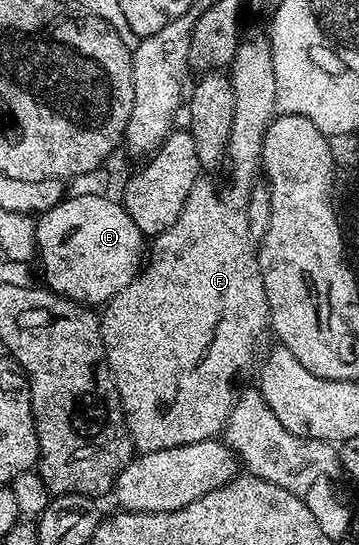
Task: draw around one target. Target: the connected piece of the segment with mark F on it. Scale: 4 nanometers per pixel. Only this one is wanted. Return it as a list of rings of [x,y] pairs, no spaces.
[[[257,29],[244,30],[243,36],[238,40],[237,50],[233,56],[231,72],[228,79],[233,84],[233,98],[235,99],[235,115],[231,119],[231,135],[229,136],[229,148],[227,150],[228,160],[233,160],[233,170],[229,173],[229,178],[222,185],[216,185],[213,181],[198,180],[195,187],[191,187],[191,195],[187,195],[187,203],[183,203],[183,211],[167,231],[163,231],[159,236],[152,238],[151,252],[147,260],[142,264],[140,273],[119,295],[112,297],[104,306],[100,314],[101,338],[105,348],[105,358],[109,364],[109,369],[113,373],[113,382],[117,384],[119,399],[121,400],[121,410],[125,416],[125,422],[129,428],[129,434],[133,440],[133,448],[138,454],[158,453],[167,451],[171,447],[183,447],[191,443],[208,441],[216,438],[222,432],[229,418],[229,412],[233,410],[235,400],[235,388],[233,384],[237,381],[237,373],[241,373],[253,361],[253,348],[261,341],[264,333],[270,332],[269,323],[269,304],[267,303],[267,291],[263,287],[263,275],[257,262],[255,252],[255,242],[249,238],[249,228],[247,227],[247,203],[253,190],[255,182],[259,177],[259,162],[263,151],[263,139],[265,132],[274,116],[277,113],[277,88],[275,87],[275,63],[271,55],[268,36],[264,32],[260,33]]]

